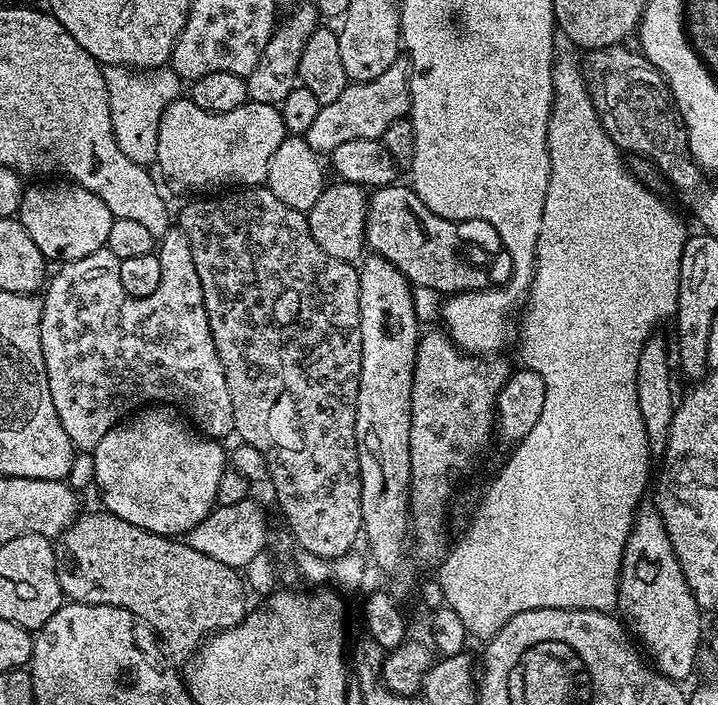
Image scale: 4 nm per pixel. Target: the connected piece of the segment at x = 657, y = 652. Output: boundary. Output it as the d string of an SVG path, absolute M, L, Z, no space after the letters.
M641 503L636 510L636 516L632 519L632 529L626 538L620 563L620 592L616 595L616 603L623 623L639 643L640 640L644 643L643 651L656 671L661 672L663 676L669 676L671 680L684 682L696 664L696 651L700 648L702 610L694 602L694 596L690 594L690 586L686 586L682 566L678 566L674 546L670 546L666 526L662 522L660 511L657 510L655 503Z

